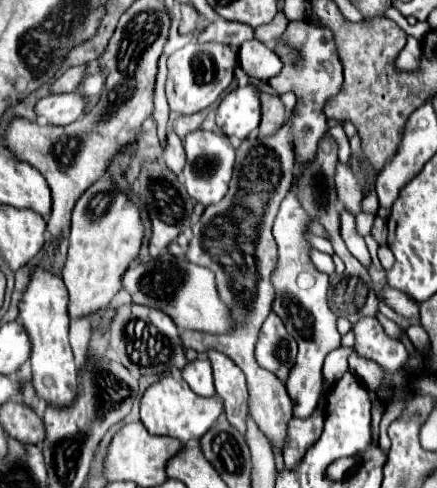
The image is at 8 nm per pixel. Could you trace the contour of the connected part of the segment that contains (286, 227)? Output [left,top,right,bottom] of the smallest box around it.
[271,192,341,418]

